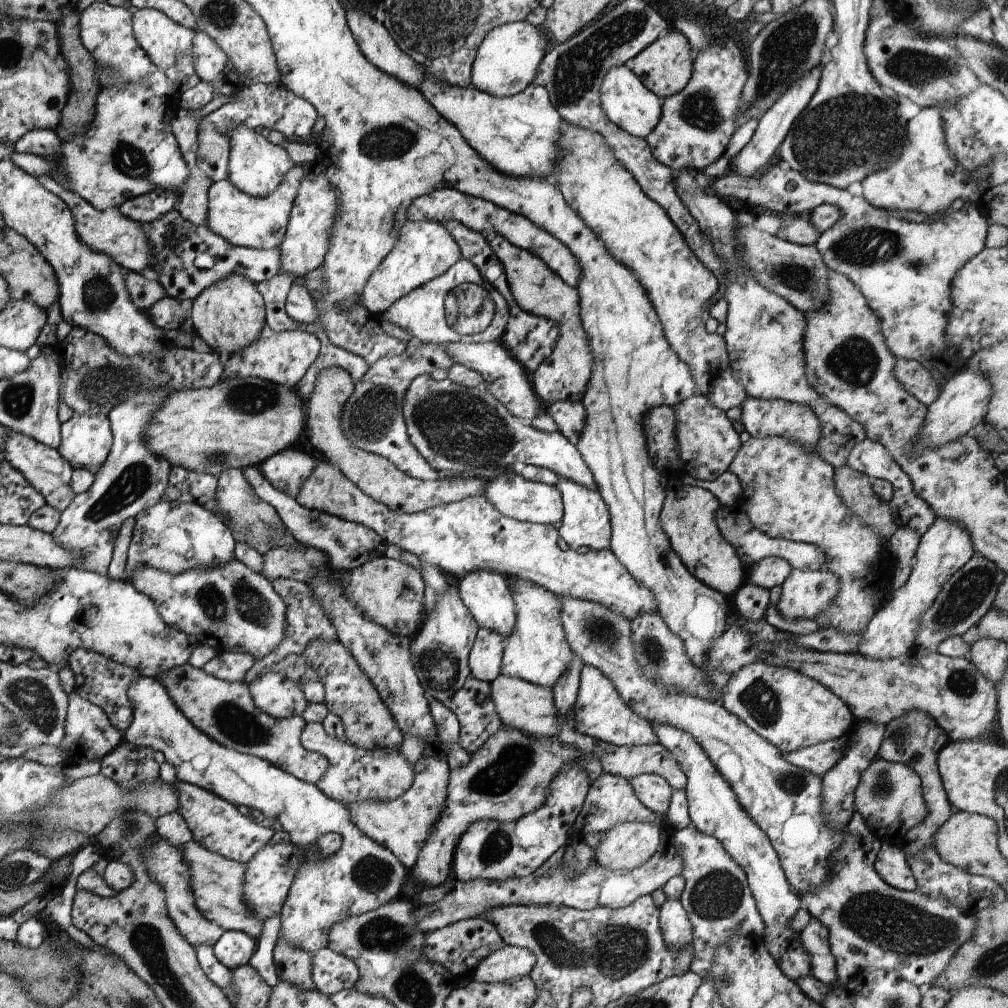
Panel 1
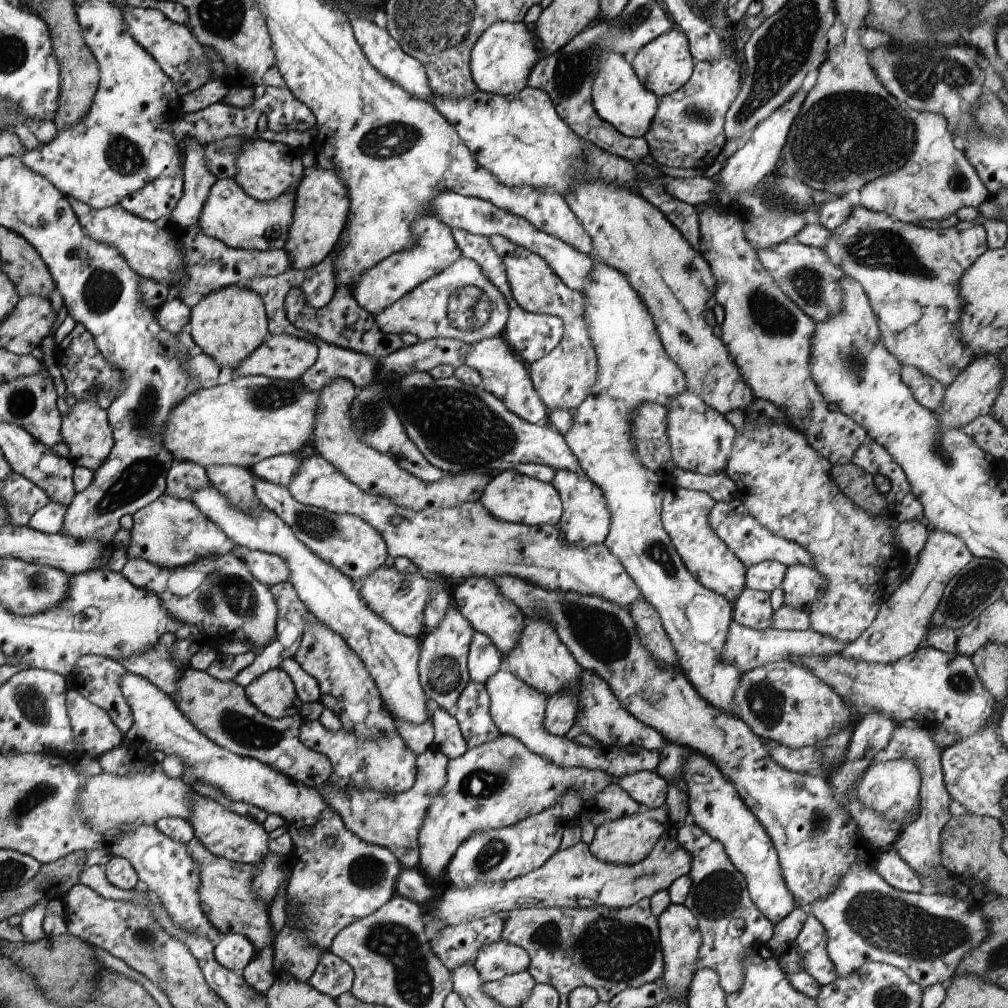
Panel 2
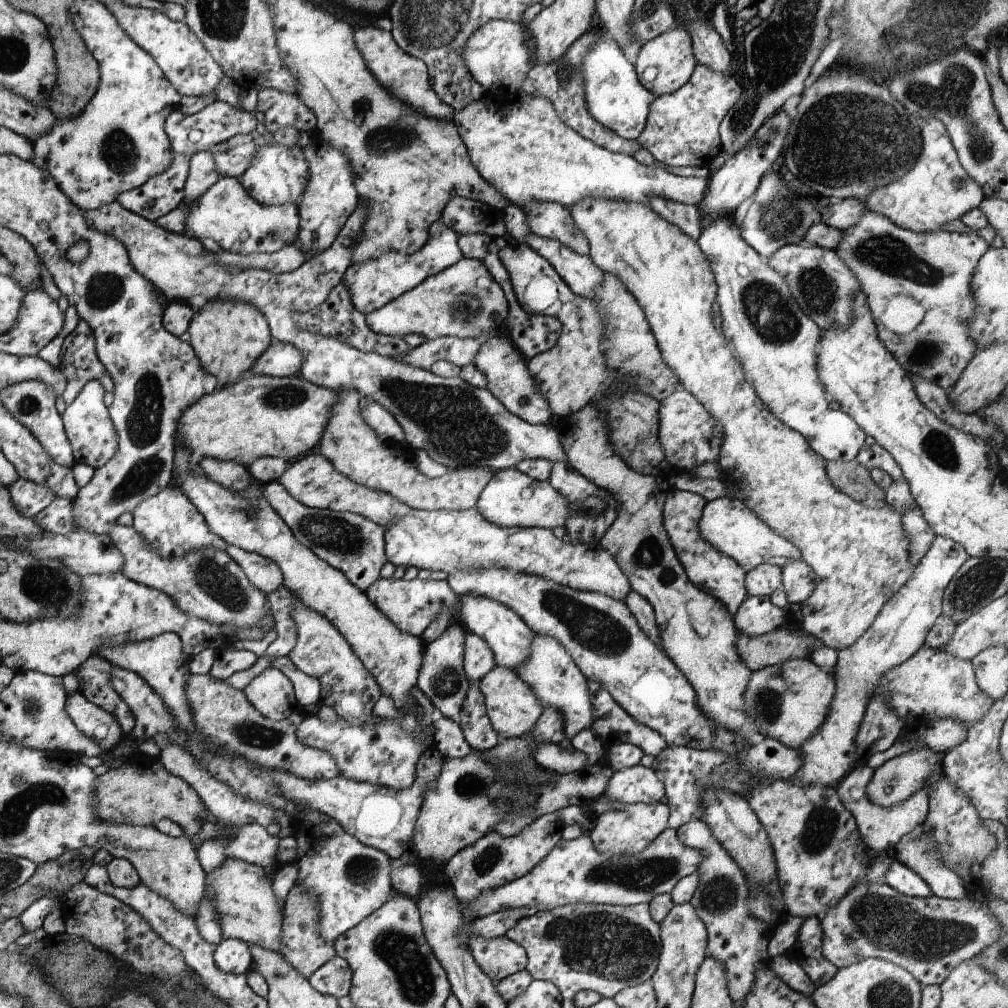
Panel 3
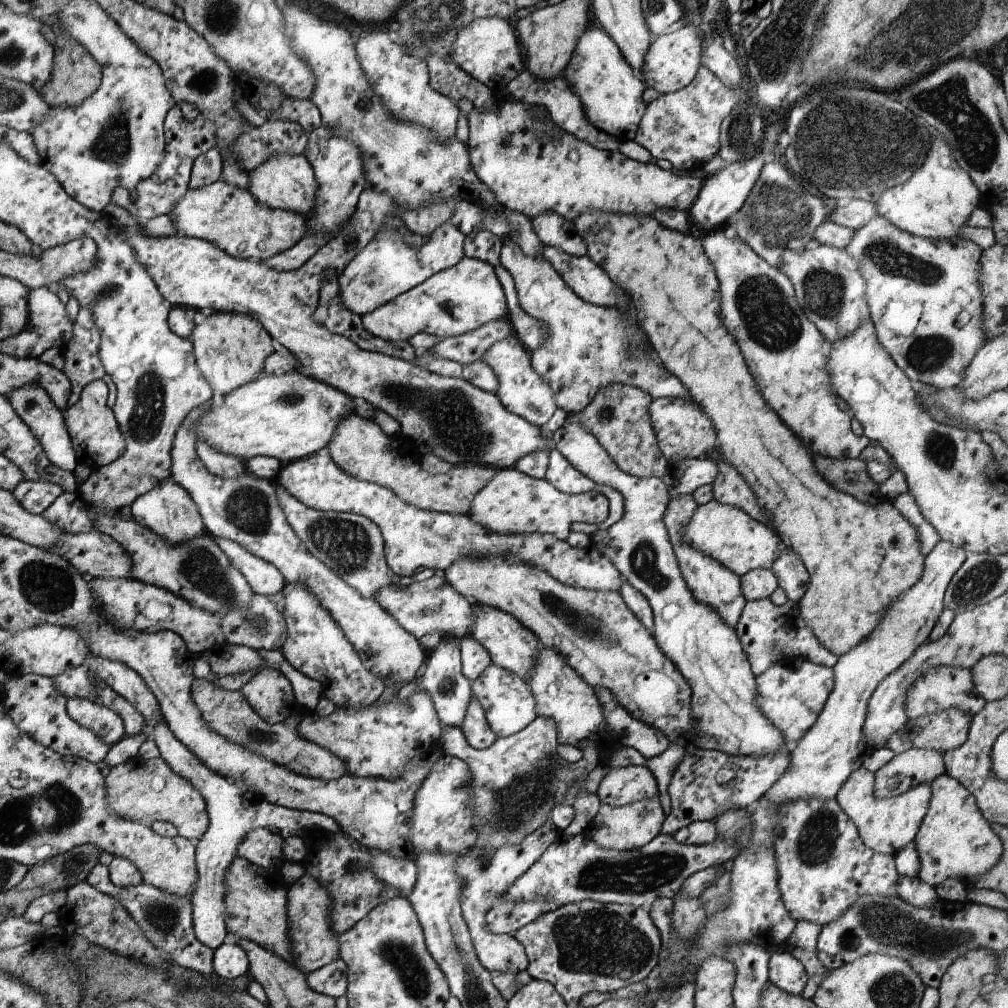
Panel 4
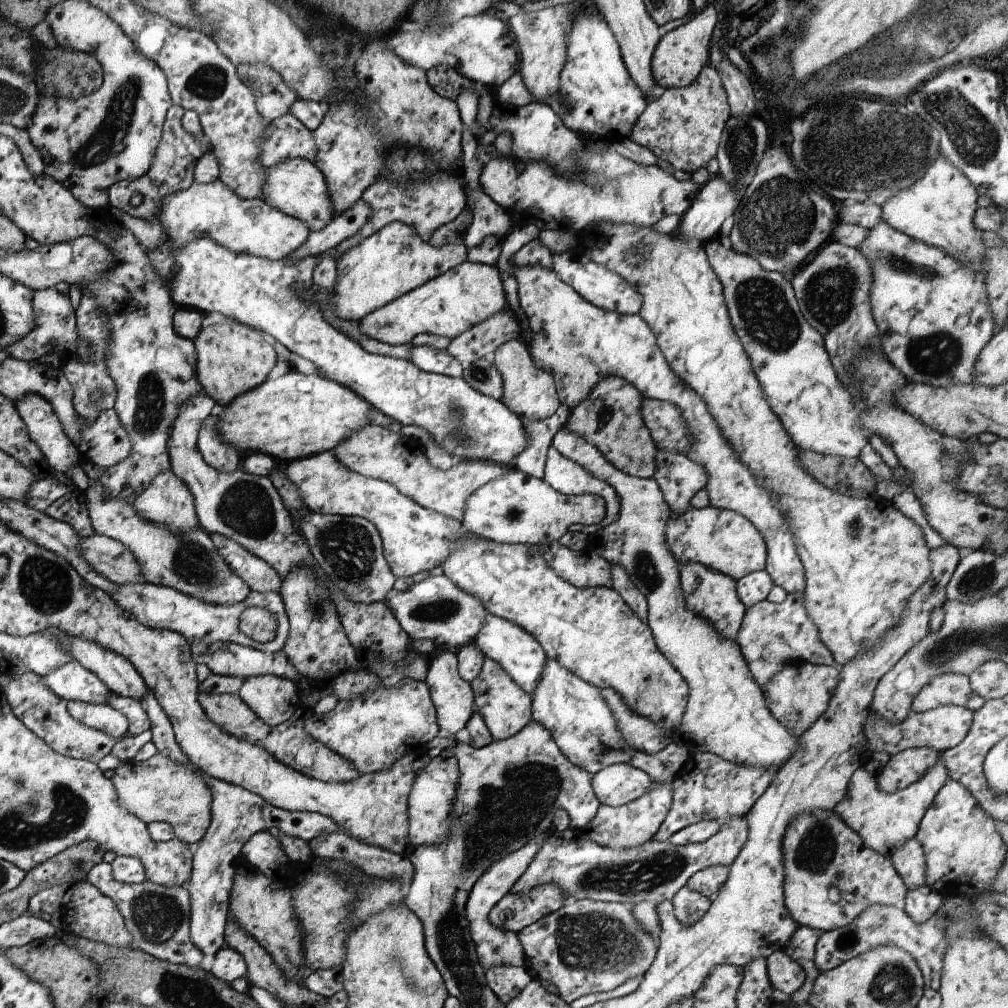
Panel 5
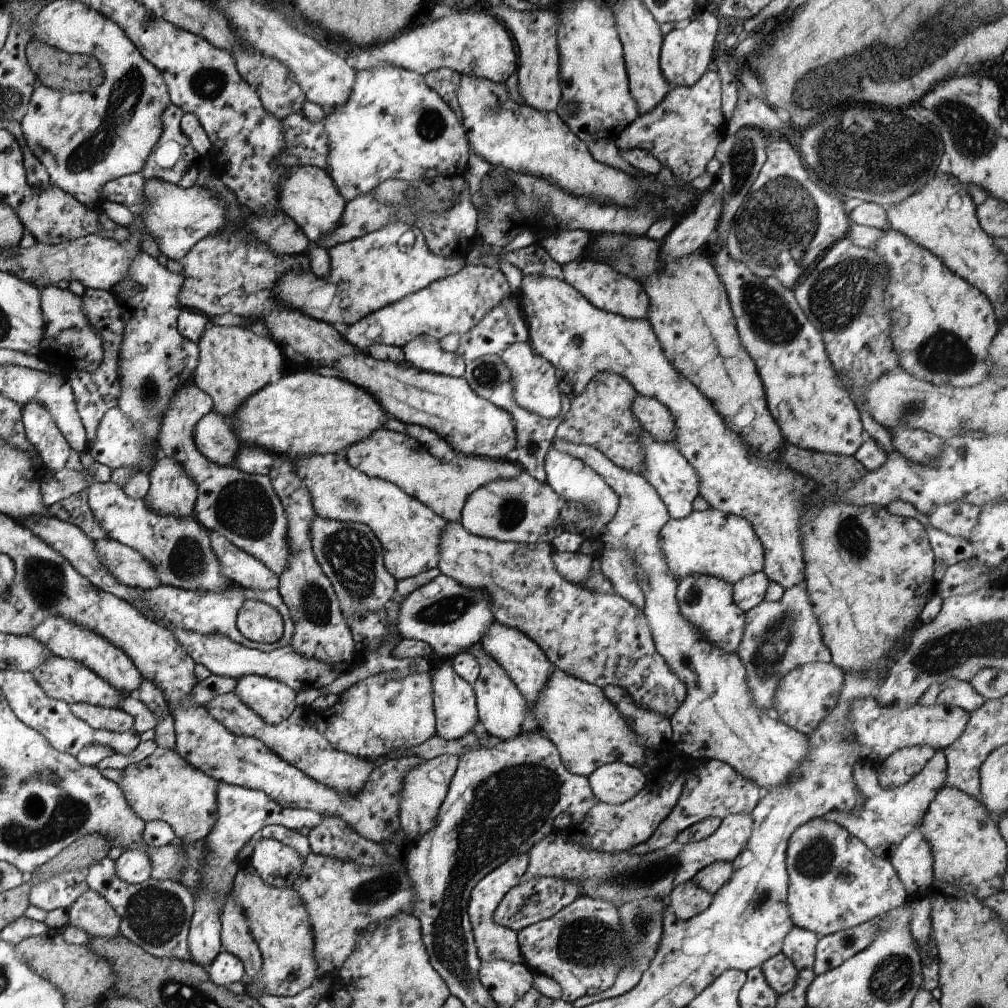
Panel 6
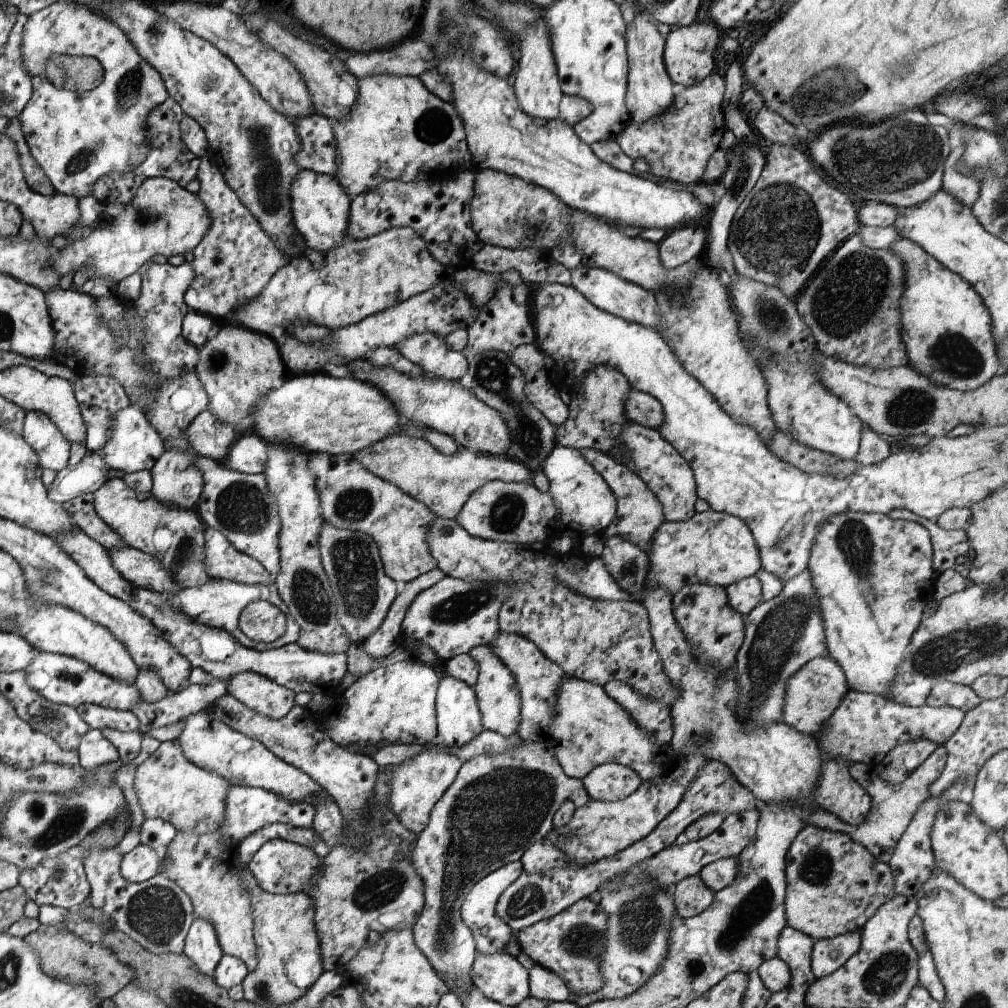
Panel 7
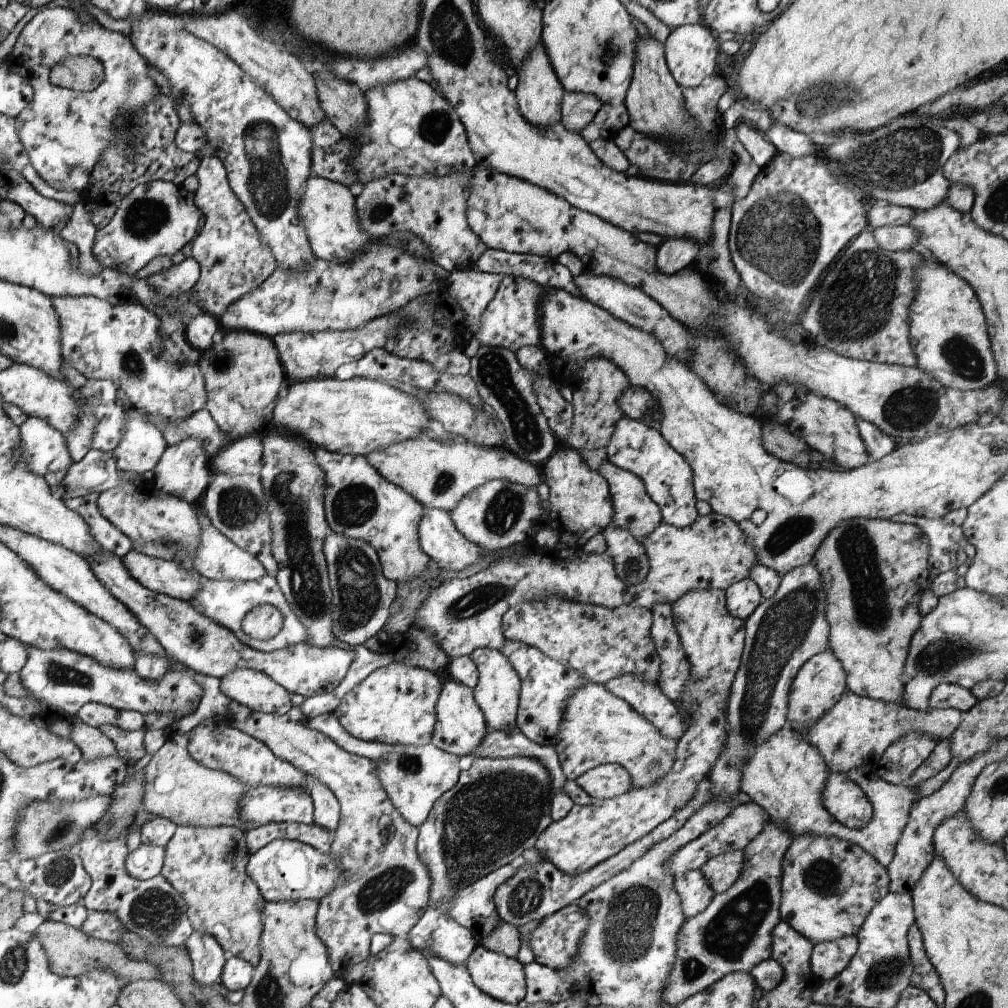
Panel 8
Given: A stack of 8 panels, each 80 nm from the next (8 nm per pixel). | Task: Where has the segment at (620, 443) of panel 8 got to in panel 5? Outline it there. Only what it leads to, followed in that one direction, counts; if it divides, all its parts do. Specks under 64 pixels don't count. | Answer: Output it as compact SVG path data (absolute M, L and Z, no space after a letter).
M658 452L657 471L653 477L671 508L672 517L683 515L691 508L692 497L708 484L708 471L702 463L682 453Z

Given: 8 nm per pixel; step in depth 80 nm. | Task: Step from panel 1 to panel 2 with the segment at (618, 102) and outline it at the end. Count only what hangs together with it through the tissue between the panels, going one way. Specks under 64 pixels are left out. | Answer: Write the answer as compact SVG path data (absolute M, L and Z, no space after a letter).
M607 49L600 54L600 60L595 65L594 84L592 84L592 108L602 118L603 122L610 124L620 134L630 137L644 137L650 130L652 118L658 108L658 100L645 85L638 80L632 66L622 54Z

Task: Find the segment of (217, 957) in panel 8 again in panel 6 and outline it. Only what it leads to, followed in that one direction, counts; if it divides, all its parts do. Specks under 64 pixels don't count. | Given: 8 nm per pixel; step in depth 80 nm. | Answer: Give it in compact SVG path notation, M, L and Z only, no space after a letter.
M224 781L218 782L217 820L214 827L205 836L205 848L209 855L205 856L205 874L201 887L198 887L193 896L195 911L189 926L189 951L193 954L192 961L199 965L207 964L216 958L223 950L221 945L221 914L225 907L227 896L233 887L235 874L238 872L237 856L241 848L258 831L270 825L282 825L287 829L309 836L309 832L322 822L323 816L310 809L293 809L280 806L265 792L257 791L240 785L231 785Z

